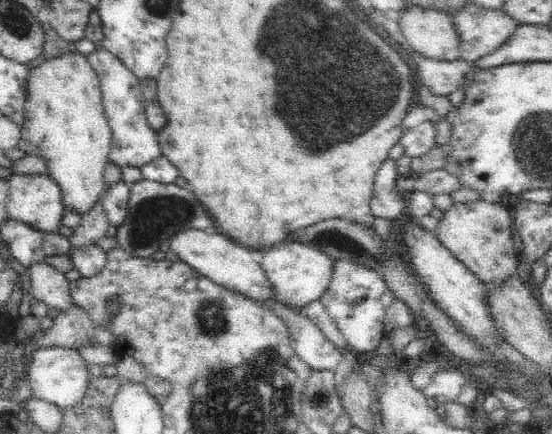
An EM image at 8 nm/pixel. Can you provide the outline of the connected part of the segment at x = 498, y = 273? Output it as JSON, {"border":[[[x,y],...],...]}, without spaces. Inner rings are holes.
{"border":[[[482,197],[475,203],[454,204],[444,214],[436,227],[438,240],[486,288],[496,288],[516,274],[519,247],[513,242],[513,227],[505,202],[497,203],[491,197]]]}

